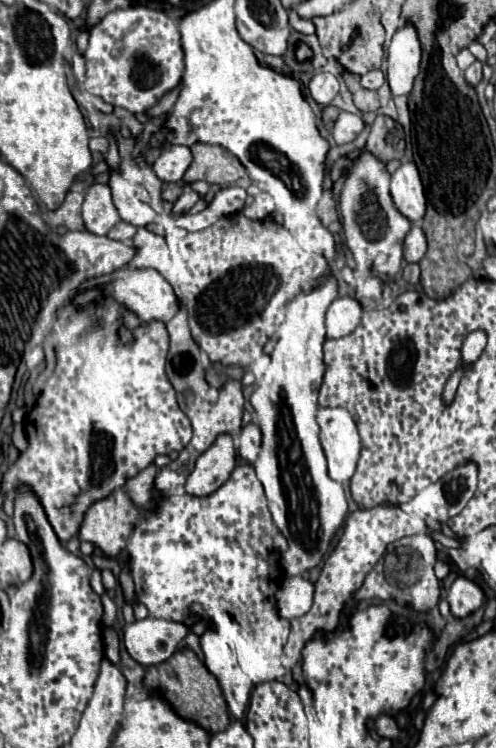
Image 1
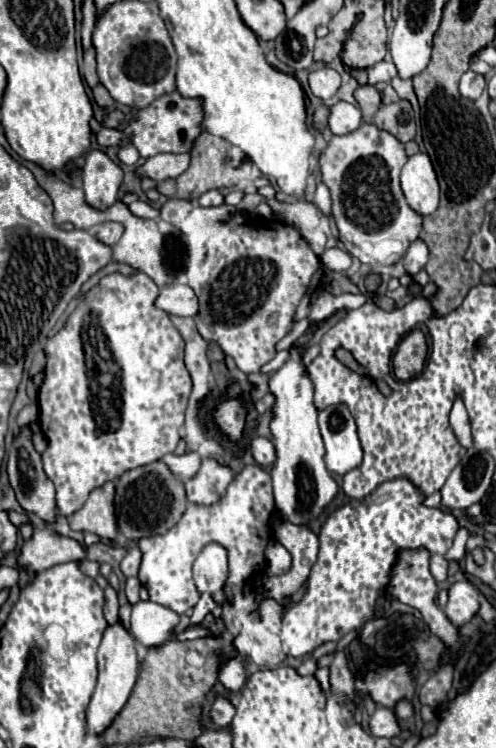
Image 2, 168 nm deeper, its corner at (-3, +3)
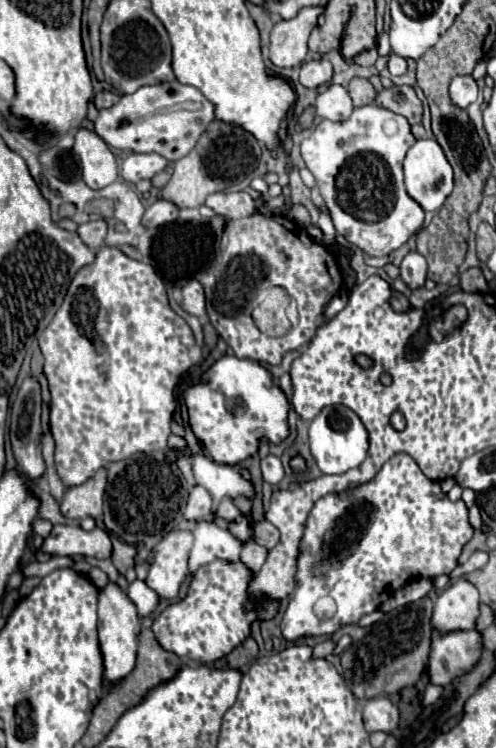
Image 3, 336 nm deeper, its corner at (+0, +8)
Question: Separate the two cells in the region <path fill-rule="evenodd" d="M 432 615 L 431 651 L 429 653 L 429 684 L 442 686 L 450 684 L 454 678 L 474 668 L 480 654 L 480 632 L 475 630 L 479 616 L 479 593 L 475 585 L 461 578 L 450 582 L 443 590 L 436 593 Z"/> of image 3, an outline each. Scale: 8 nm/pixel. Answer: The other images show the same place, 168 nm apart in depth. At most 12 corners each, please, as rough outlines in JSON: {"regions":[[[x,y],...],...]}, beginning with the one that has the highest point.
{"regions":[[[461,578],[436,593],[432,627],[475,629],[479,593]],[[475,629],[431,631],[429,684],[442,686],[474,668]]]}

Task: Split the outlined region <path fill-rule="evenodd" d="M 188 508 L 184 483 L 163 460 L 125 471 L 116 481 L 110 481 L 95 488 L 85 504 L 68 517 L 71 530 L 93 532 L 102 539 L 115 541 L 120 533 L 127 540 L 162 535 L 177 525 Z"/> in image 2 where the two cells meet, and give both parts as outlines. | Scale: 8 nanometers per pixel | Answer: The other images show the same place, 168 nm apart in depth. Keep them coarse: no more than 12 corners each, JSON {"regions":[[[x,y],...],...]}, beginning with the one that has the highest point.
{"regions":[[[163,460],[115,481],[118,533],[162,535],[188,508]],[[115,482],[68,517],[71,530],[115,541]]]}

